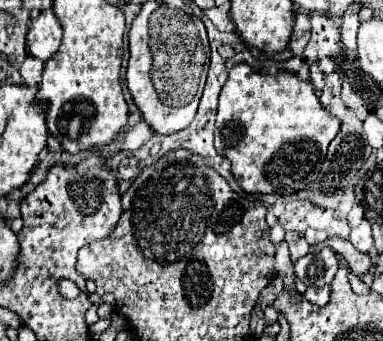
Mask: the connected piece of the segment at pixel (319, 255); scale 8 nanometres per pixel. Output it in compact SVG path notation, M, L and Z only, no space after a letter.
M316 247L294 263L294 275L308 287L322 287L334 279L338 267L338 255L330 247Z

